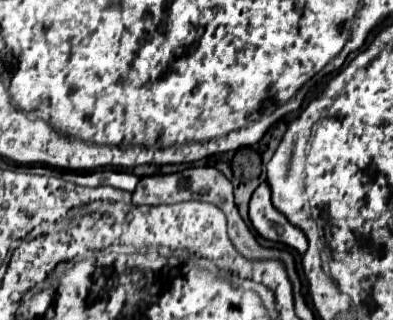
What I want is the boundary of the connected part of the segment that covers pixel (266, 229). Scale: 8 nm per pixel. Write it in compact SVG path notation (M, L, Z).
M261 183L249 203L249 219L253 223L253 227L257 229L257 233L265 239L271 241L279 241L283 245L289 245L293 249L297 249L299 253L307 251L307 237L305 233L291 225L287 221L285 215L281 215L273 203L271 203L271 191L267 183Z

